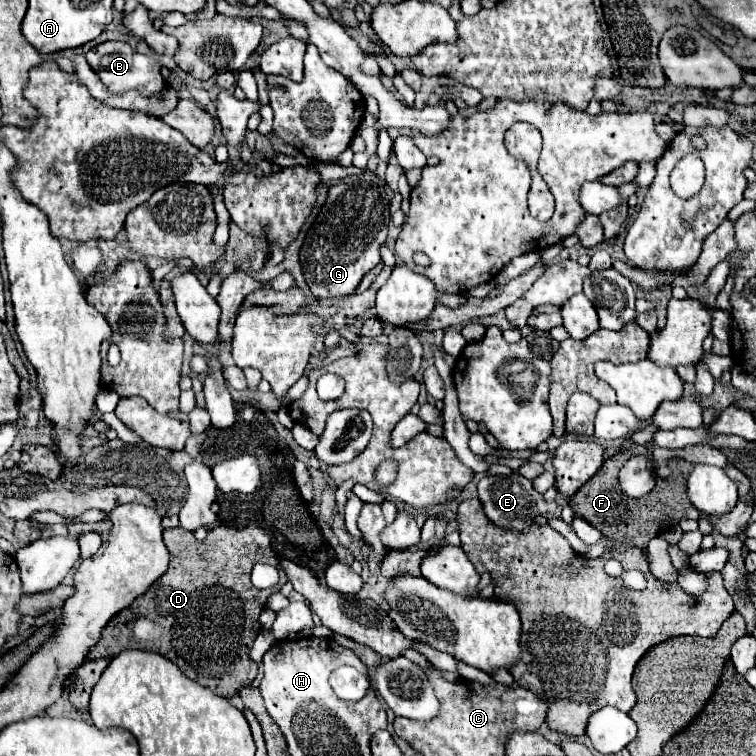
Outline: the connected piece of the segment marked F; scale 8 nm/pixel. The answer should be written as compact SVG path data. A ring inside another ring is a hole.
M630 445L626 451L620 451L618 455L606 459L602 463L602 469L598 469L598 473L574 493L574 497L570 499L570 507L574 509L576 515L582 515L590 525L594 525L602 535L610 539L620 539L620 541L632 541L632 545L646 549L648 541L660 535L660 531L664 531L668 525L678 523L682 517L700 519L700 511L694 509L694 505L690 505L690 499L686 495L686 477L690 469L694 469L694 465L678 457L668 461L670 477L658 479L656 487L648 495L638 497L638 499L624 495L618 483L618 471L622 469L622 463L626 459L630 459L632 455L640 455L640 453L648 455L648 447Z

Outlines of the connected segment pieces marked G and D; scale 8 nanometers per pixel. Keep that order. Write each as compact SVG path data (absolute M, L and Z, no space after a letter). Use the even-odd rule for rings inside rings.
M354 179L352 183L334 185L328 193L328 201L324 203L322 211L318 213L314 225L310 227L306 241L300 251L300 263L304 271L304 279L316 299L340 299L348 297L356 291L362 277L380 263L380 247L386 241L388 225L390 225L390 211L388 211L388 195L378 181Z
M258 523L246 525L244 529L220 527L208 533L206 541L198 541L192 533L186 533L182 527L164 529L164 543L170 551L168 571L146 591L146 595L138 597L134 605L120 611L104 629L102 639L88 653L88 659L114 657L126 649L146 649L156 651L174 661L190 679L212 689L216 695L230 697L238 693L244 683L256 679L258 665L250 659L250 649L256 635L262 631L258 621L266 599L270 593L278 591L288 581L286 573L278 567L278 561L270 549L270 533L262 529ZM256 563L267 563L278 567L279 581L272 589L256 589L250 583L250 573Z

